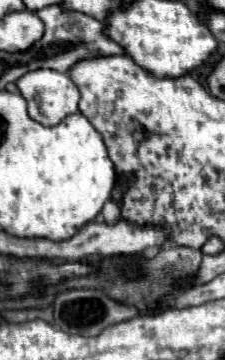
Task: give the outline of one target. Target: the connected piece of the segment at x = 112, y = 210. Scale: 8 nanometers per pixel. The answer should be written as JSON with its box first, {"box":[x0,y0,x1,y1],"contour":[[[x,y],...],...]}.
{"box":[103,200,121,224],"contour":[[[109,200],[109,202],[103,206],[103,216],[105,216],[107,224],[115,224],[115,222],[119,220],[119,216],[121,216],[119,206],[117,206],[113,200]]]}

